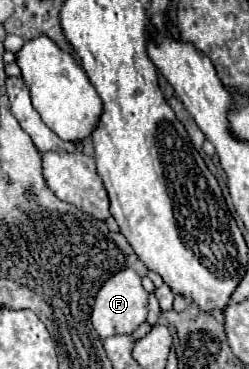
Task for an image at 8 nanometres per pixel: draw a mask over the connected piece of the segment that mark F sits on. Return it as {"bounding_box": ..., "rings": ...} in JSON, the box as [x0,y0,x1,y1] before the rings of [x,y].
{"bounding_box":[91,268,147,340],"rings":[[[133,268],[121,270],[115,276],[111,276],[99,290],[91,312],[91,322],[99,338],[105,340],[107,336],[115,334],[131,334],[145,320],[147,320],[147,292],[141,286],[141,276]]]}

